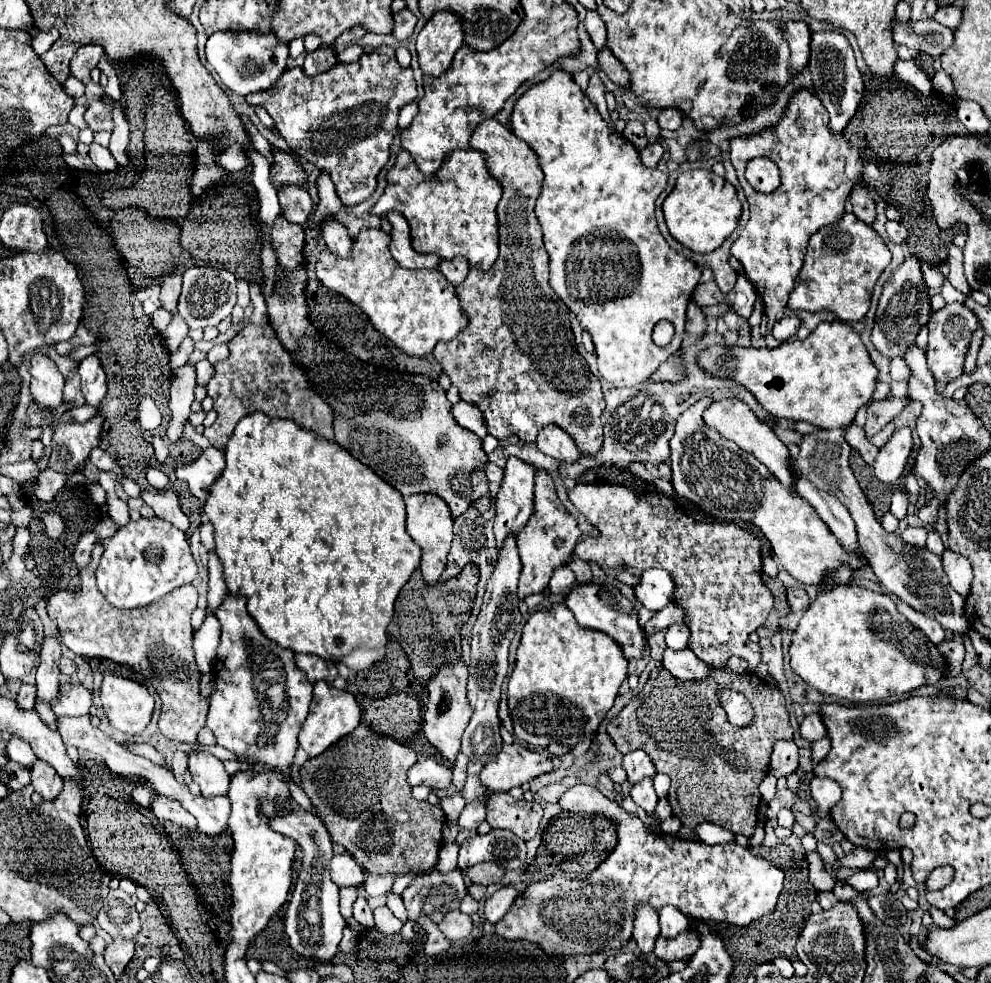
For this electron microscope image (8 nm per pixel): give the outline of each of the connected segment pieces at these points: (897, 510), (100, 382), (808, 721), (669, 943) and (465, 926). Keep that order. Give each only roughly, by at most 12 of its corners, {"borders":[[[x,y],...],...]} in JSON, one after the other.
{"borders":[[[895,489],[891,513],[901,521],[907,511],[907,493]],[[99,357],[79,365],[81,391],[89,405],[99,407],[107,395]],[[811,713],[801,725],[801,737],[819,741],[827,735],[821,713]],[[693,931],[657,939],[655,955],[665,963],[685,961],[699,947]],[[451,911],[439,923],[449,941],[471,935],[473,921],[461,911]]]}

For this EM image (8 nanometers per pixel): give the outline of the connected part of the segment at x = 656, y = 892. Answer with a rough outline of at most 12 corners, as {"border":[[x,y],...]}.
{"border":[[593,785],[617,845],[531,883],[495,925],[551,955],[621,951],[637,905],[749,925],[783,871],[737,843],[651,831]]}

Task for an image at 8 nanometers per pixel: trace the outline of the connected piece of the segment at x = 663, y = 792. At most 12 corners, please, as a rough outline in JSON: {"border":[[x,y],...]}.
{"border":[[657,773],[653,785],[657,797],[667,797],[669,779],[667,775]]}

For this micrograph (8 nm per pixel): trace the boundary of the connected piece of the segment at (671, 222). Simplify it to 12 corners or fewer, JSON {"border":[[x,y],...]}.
{"border":[[685,171],[663,201],[673,239],[711,253],[741,217],[737,189]]}

